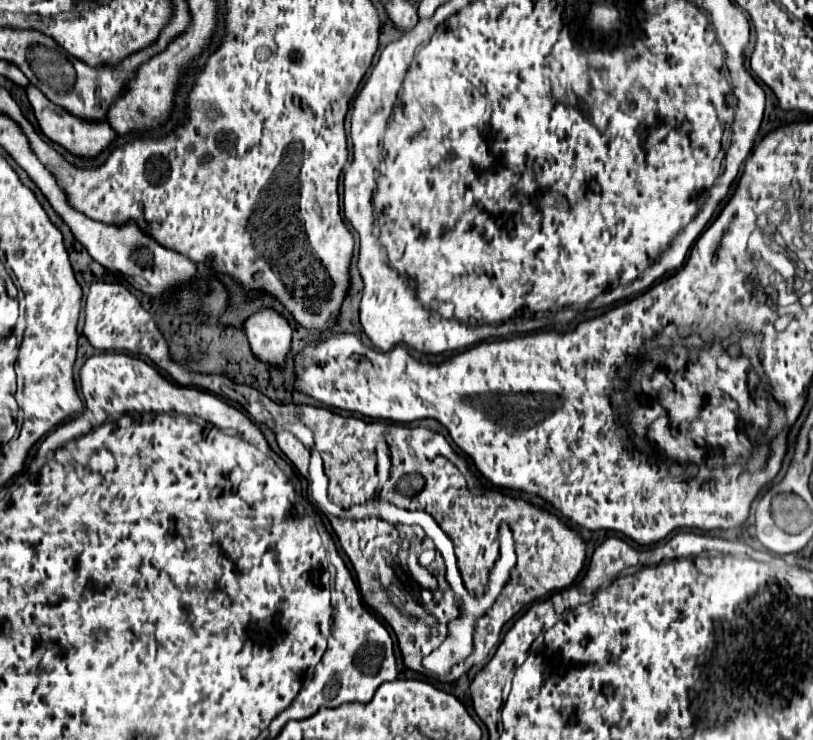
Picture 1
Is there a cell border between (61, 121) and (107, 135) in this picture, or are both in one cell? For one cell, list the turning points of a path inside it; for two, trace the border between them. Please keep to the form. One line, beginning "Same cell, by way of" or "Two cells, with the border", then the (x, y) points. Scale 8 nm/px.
Same cell, by way of (76, 122)

